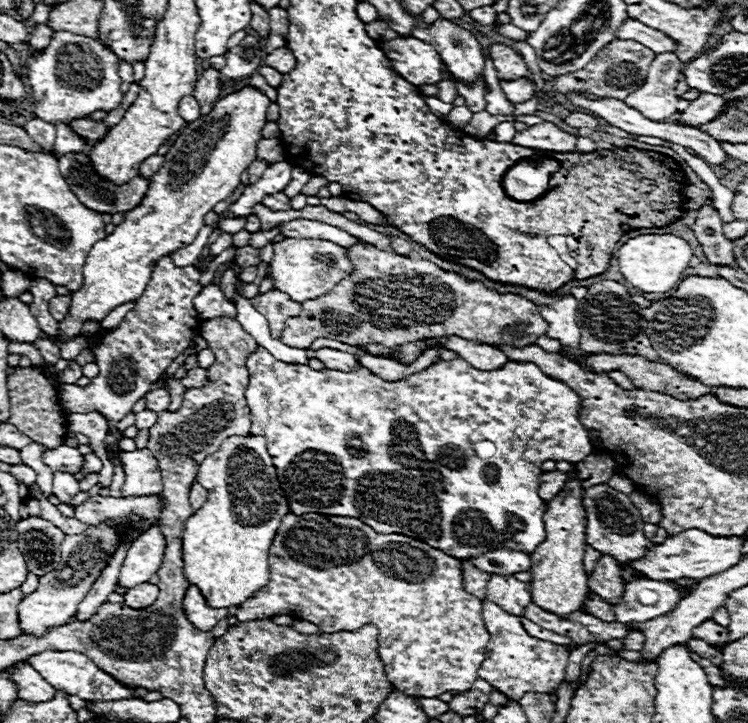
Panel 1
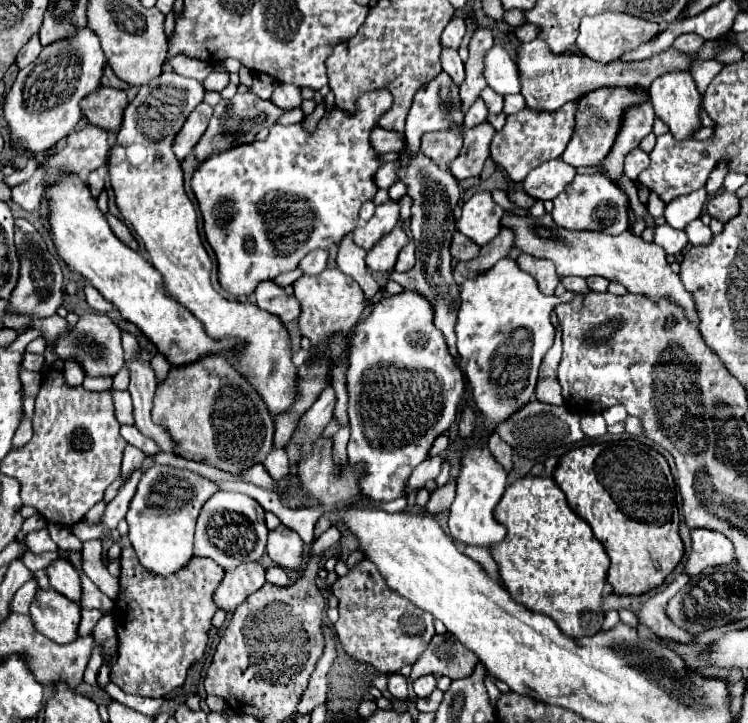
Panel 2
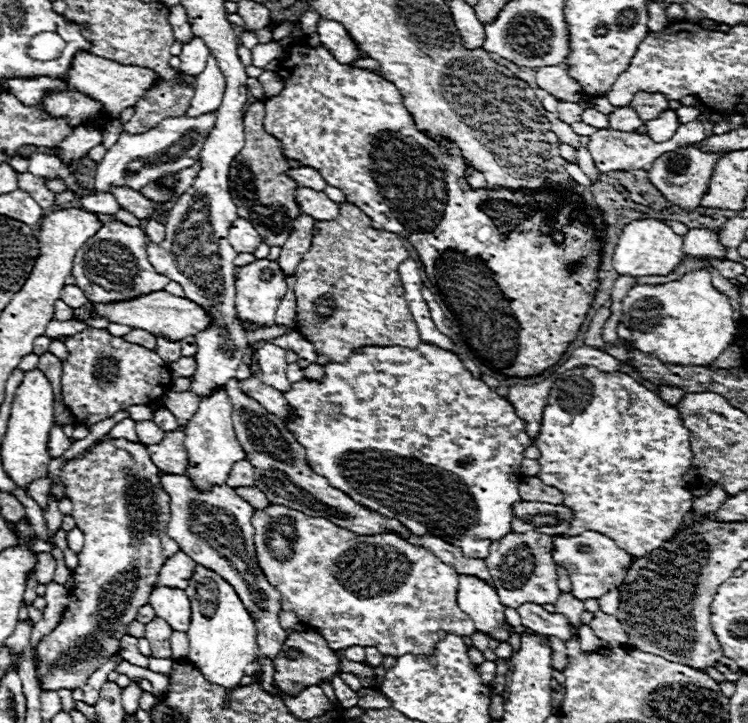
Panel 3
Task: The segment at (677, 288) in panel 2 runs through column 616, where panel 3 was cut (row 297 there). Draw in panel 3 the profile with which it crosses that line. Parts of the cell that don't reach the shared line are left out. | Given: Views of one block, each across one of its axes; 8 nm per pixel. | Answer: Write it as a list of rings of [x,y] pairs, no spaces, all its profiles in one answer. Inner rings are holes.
[[[254,260],[246,266],[240,268],[238,280],[236,280],[236,312],[244,322],[254,322],[254,324],[274,324],[274,312],[286,294],[286,276],[280,268],[280,264],[274,260]]]

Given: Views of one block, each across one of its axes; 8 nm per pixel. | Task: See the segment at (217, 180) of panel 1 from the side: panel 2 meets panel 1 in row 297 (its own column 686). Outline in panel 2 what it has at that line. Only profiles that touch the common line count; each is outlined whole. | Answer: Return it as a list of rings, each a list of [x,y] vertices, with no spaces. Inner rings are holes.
[[[668,72],[658,76],[650,84],[650,100],[656,112],[656,118],[660,118],[672,132],[676,140],[688,140],[694,138],[694,134],[702,128],[700,122],[700,106],[702,106],[702,96],[688,72]]]

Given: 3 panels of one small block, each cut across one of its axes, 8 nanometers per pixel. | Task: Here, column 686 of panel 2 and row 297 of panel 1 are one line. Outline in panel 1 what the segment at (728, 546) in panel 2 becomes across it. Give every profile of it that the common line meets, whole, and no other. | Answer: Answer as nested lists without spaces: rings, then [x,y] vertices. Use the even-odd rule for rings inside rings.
[[[564,294],[558,296],[558,300],[552,306],[536,306],[536,308],[550,326],[548,336],[562,342],[562,346],[578,352],[580,326],[576,324],[576,306],[578,300],[572,294]]]

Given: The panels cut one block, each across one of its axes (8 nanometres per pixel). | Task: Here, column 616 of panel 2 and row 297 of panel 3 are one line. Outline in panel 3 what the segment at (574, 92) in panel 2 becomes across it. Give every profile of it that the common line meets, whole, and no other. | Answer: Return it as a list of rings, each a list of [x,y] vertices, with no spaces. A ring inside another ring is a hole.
[[[66,286],[66,288],[62,288],[62,296],[60,296],[70,308],[80,308],[82,304],[86,304],[88,300],[86,300],[86,296],[84,296],[84,292],[78,288],[78,286]]]

